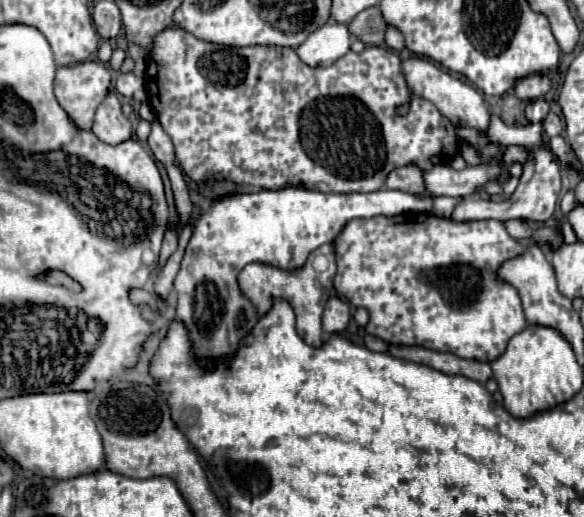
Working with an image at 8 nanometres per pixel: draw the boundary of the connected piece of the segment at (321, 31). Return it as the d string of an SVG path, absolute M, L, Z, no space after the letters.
M334 21L318 27L296 49L298 57L310 67L330 65L342 55L346 55L348 51L350 51L350 31L346 25Z

